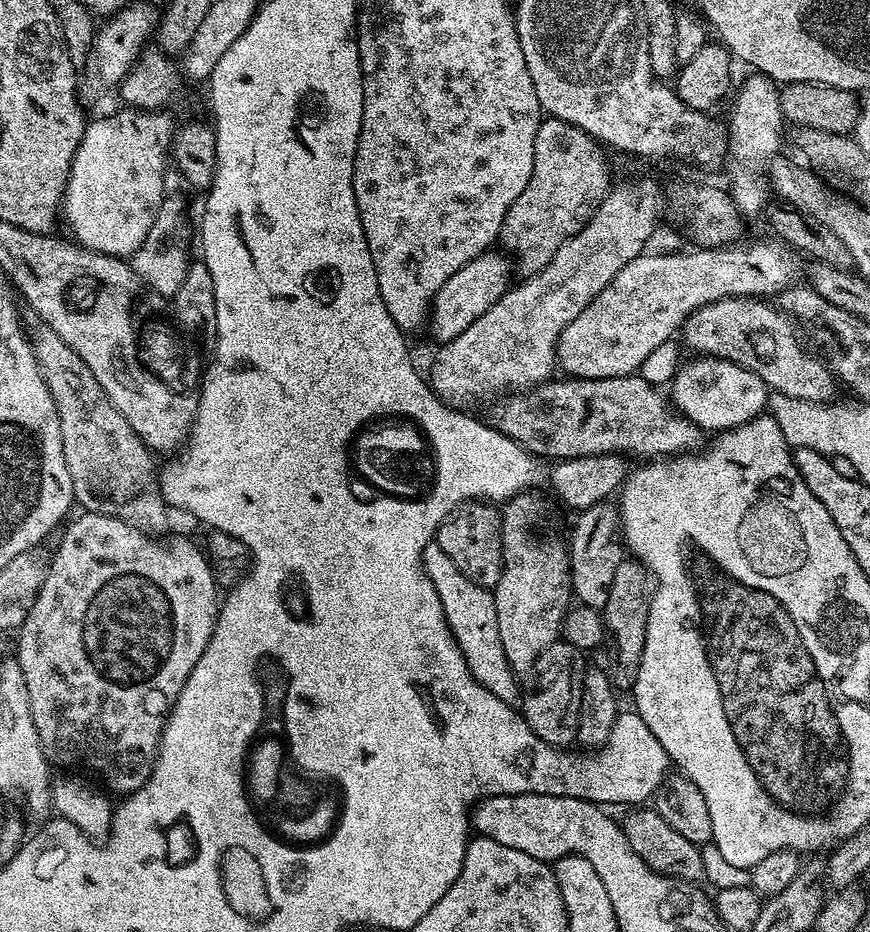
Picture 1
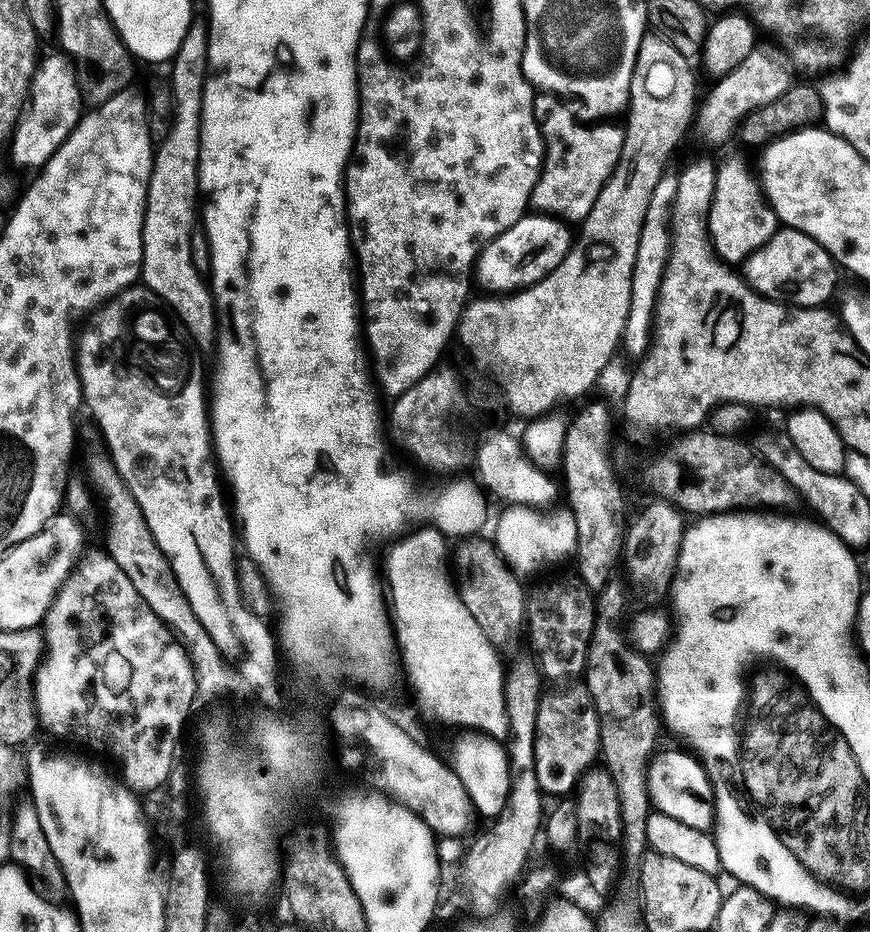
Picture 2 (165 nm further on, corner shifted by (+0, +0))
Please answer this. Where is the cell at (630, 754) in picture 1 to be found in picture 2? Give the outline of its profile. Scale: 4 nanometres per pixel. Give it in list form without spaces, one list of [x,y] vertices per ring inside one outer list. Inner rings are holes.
[[[687,751],[659,752],[647,762],[647,787],[651,807],[688,826],[705,831],[711,829],[714,824],[713,791],[704,765]]]

